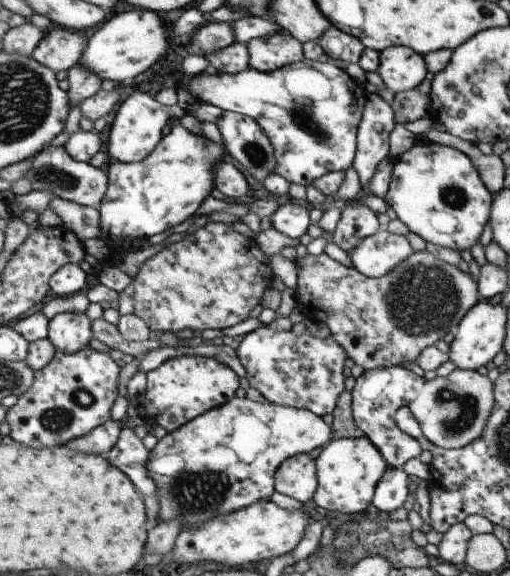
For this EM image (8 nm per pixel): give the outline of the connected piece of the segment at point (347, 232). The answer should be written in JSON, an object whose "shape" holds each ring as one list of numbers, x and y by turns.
{"shape":[[363,204,340,205,340,218,331,236,332,242,349,254,353,246,367,236,371,236,381,228,375,213]]}

